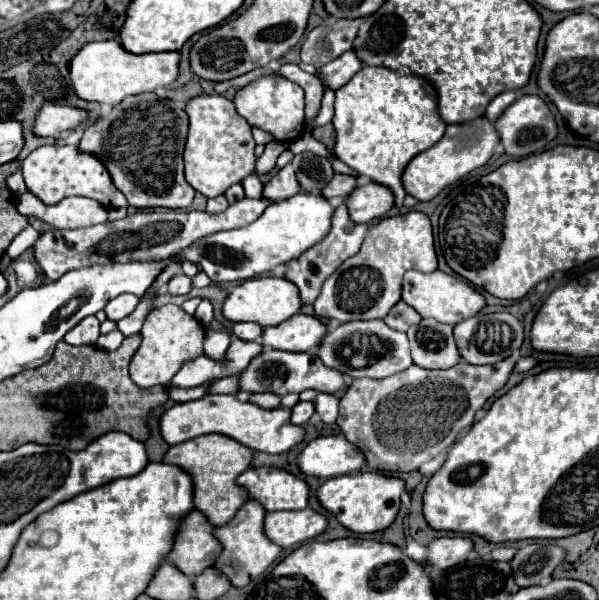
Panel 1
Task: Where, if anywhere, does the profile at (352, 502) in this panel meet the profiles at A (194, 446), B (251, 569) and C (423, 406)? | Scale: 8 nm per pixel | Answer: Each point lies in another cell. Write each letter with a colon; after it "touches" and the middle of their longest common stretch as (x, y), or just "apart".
A: apart
B: apart
C: touches (375, 470)

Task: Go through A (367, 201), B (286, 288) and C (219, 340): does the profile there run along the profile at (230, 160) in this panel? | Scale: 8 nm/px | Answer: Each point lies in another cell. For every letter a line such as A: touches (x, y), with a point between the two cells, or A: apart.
A: apart
B: apart
C: apart

